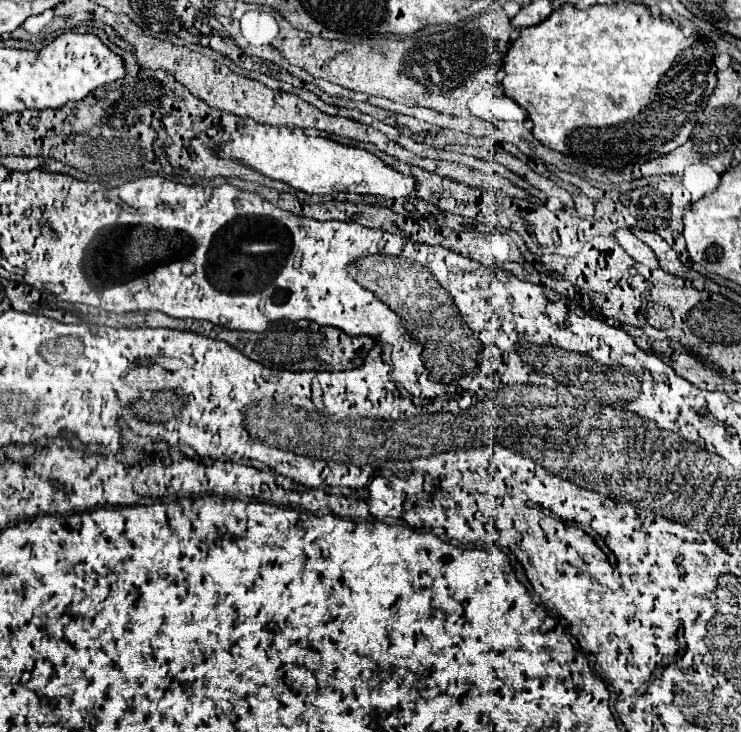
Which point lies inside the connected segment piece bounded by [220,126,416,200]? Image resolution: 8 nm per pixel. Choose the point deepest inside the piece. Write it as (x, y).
(316, 164)

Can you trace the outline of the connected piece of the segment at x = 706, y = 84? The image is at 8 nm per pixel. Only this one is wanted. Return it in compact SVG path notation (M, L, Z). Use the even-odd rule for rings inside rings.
M562 4L544 22L520 30L520 38L510 44L504 58L506 78L502 86L504 94L528 112L538 142L582 164L624 168L632 162L664 156L690 138L698 114L716 88L716 52L710 50L712 42L700 36L684 36L670 20L654 18L644 4L594 4L586 10ZM654 104L660 106L658 112L654 112Z

